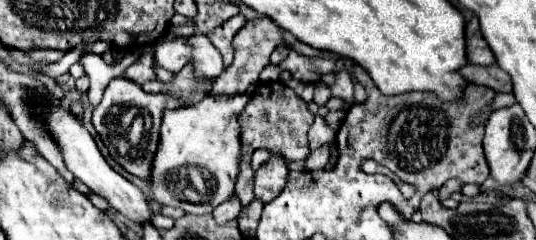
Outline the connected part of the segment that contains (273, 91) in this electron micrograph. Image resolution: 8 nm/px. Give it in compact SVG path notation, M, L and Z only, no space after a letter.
M260 82L250 98L250 102L246 104L244 112L238 116L238 124L240 124L240 174L236 180L236 194L240 198L242 204L250 204L254 198L254 170L250 168L250 158L252 152L256 148L266 148L270 152L278 152L282 154L288 162L296 162L296 160L304 160L310 154L308 148L308 128L314 122L314 114L308 110L308 104L296 96L288 86L280 84L280 82Z

